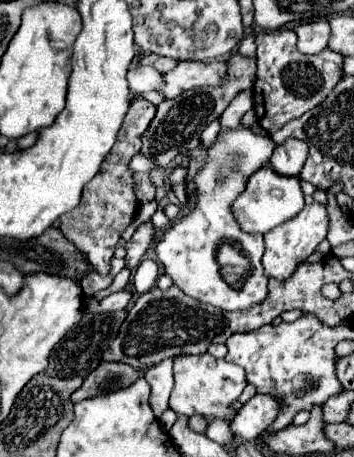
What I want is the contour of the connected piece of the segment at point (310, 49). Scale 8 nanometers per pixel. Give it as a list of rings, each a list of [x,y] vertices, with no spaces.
[[[327,20],[301,24],[295,28],[297,34],[297,48],[301,54],[317,54],[327,48],[327,40],[331,36],[331,26]]]

